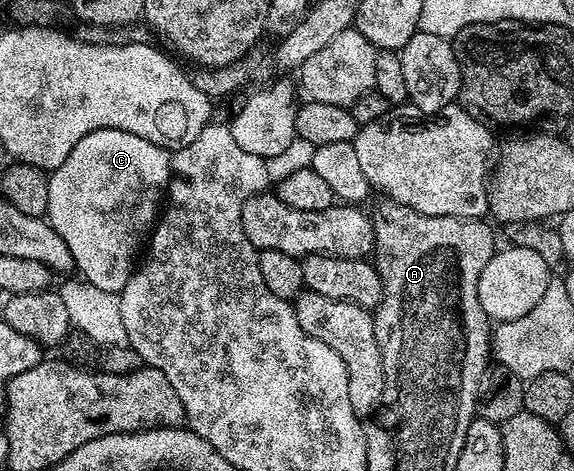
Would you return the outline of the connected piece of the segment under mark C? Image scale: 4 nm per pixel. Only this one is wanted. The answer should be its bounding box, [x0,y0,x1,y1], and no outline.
[46,129,172,294]

